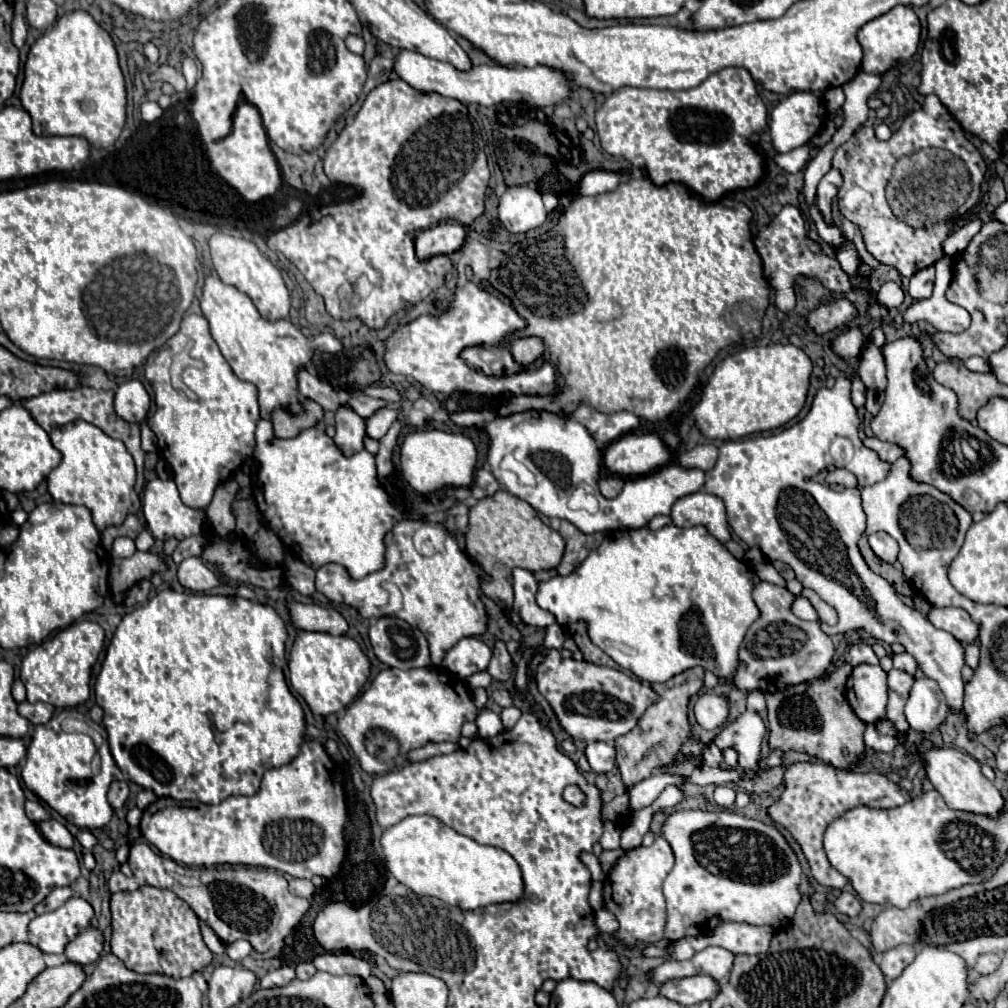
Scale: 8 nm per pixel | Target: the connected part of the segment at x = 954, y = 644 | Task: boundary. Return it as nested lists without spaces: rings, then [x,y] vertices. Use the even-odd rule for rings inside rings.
[[[840,376],[836,378],[834,388],[818,390],[806,418],[794,424],[792,428],[786,428],[772,436],[756,436],[748,440],[724,442],[720,446],[720,456],[718,456],[716,466],[706,472],[704,490],[724,500],[728,524],[742,542],[746,542],[750,548],[760,548],[762,554],[770,562],[780,560],[788,564],[804,588],[812,588],[824,602],[836,608],[838,624],[822,626],[826,634],[832,636],[832,634],[844,634],[848,630],[864,628],[870,636],[886,644],[894,644],[894,642],[902,644],[916,658],[916,662],[920,664],[920,670],[928,678],[938,682],[938,686],[942,688],[946,696],[948,706],[962,712],[964,682],[960,678],[960,672],[962,672],[962,666],[966,664],[964,646],[952,634],[928,622],[924,614],[920,614],[914,608],[908,608],[898,598],[894,588],[882,576],[874,574],[868,568],[868,564],[864,562],[858,550],[858,540],[866,530],[866,514],[862,510],[860,490],[834,492],[832,488],[822,486],[812,480],[819,471],[831,465],[854,472],[860,484],[876,484],[876,482],[882,482],[890,474],[892,464],[882,460],[874,450],[862,444],[862,440],[858,438],[858,426],[860,426],[860,418],[850,400],[850,380]]]

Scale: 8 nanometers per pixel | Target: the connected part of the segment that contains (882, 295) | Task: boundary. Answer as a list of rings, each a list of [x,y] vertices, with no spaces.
[[[886,282],[877,295],[878,301],[881,305],[890,308],[896,308],[904,302],[904,292],[898,284],[894,282]]]

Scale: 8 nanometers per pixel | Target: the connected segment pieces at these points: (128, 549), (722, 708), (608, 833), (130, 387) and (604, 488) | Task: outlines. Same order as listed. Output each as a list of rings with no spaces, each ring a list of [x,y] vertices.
[[[116,538],[110,546],[110,554],[116,558],[130,558],[134,552],[136,552],[134,540],[128,540],[128,538]]]
[[[702,694],[694,706],[694,714],[696,720],[702,728],[706,730],[716,730],[720,728],[726,718],[728,718],[728,704],[724,698],[720,698],[718,694]]]
[[[606,822],[604,824],[604,834],[600,838],[600,846],[602,850],[616,850],[620,846],[620,826],[616,826],[614,822]]]
[[[126,380],[124,384],[118,386],[114,398],[114,410],[122,420],[140,424],[146,418],[148,408],[150,408],[150,396],[138,380]]]
[[[606,476],[606,478],[600,478],[600,492],[606,496],[606,498],[614,498],[616,494],[620,494],[624,486],[624,480],[620,476]]]

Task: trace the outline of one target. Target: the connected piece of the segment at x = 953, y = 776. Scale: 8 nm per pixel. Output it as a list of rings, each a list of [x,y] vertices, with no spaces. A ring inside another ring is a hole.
[[[922,742],[920,754],[922,760],[926,762],[926,774],[930,772],[928,780],[934,784],[934,788],[942,794],[942,798],[952,810],[962,810],[978,816],[988,816],[988,818],[1000,816],[1004,808],[1004,798],[1000,790],[980,772],[980,764],[970,754],[954,748],[932,748],[930,742]]]

